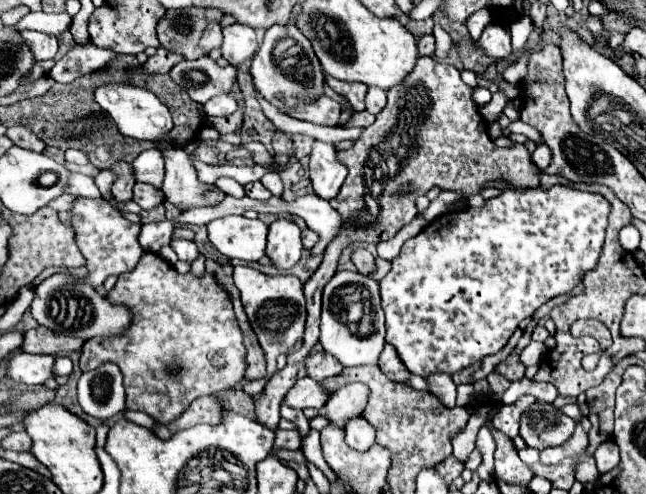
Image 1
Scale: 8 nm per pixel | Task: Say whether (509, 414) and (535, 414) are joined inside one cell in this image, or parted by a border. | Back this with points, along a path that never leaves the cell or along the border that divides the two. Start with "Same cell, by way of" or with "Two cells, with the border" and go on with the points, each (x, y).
Two cells, with the border (519, 436), (521, 414), (537, 401)

